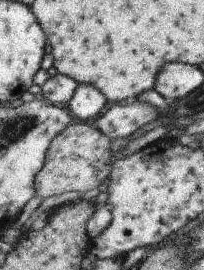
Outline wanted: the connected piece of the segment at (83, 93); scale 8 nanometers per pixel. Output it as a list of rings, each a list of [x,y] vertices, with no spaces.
[[[80,83],[67,105],[78,122],[97,120],[108,106],[107,96],[97,86]]]

